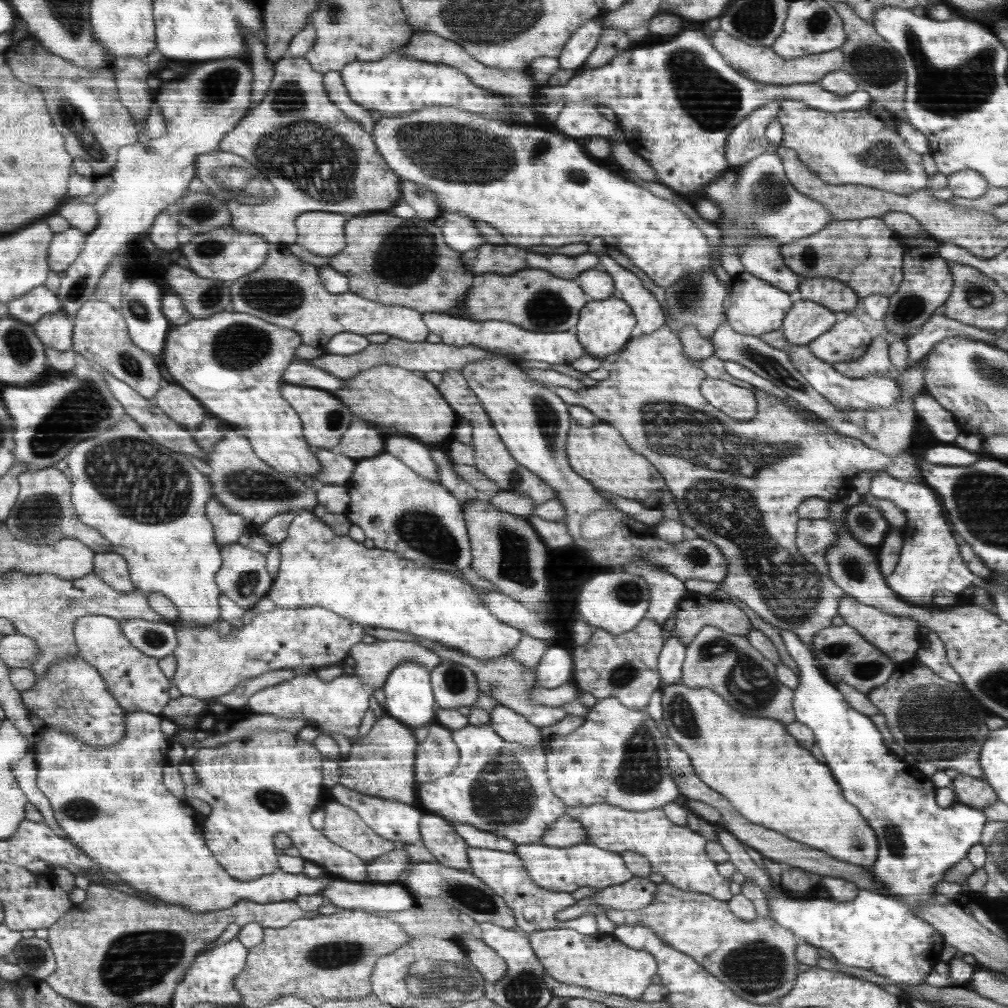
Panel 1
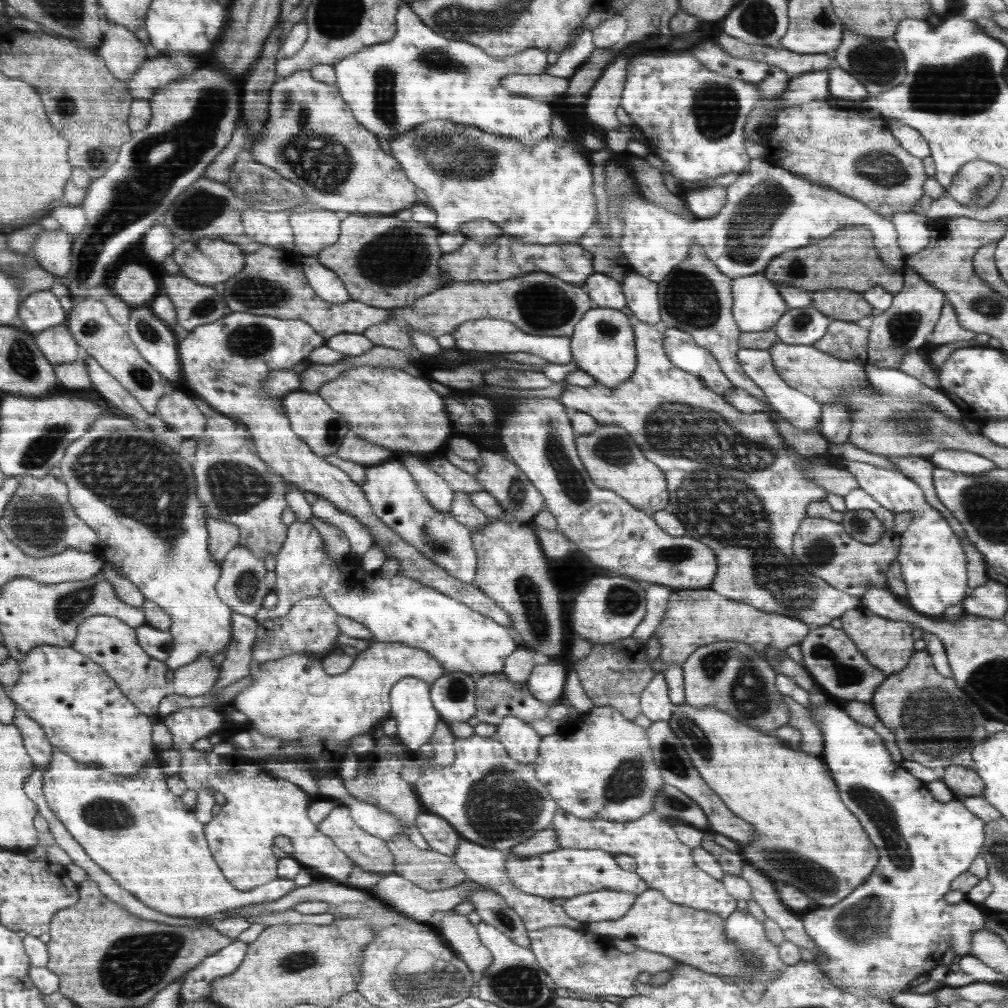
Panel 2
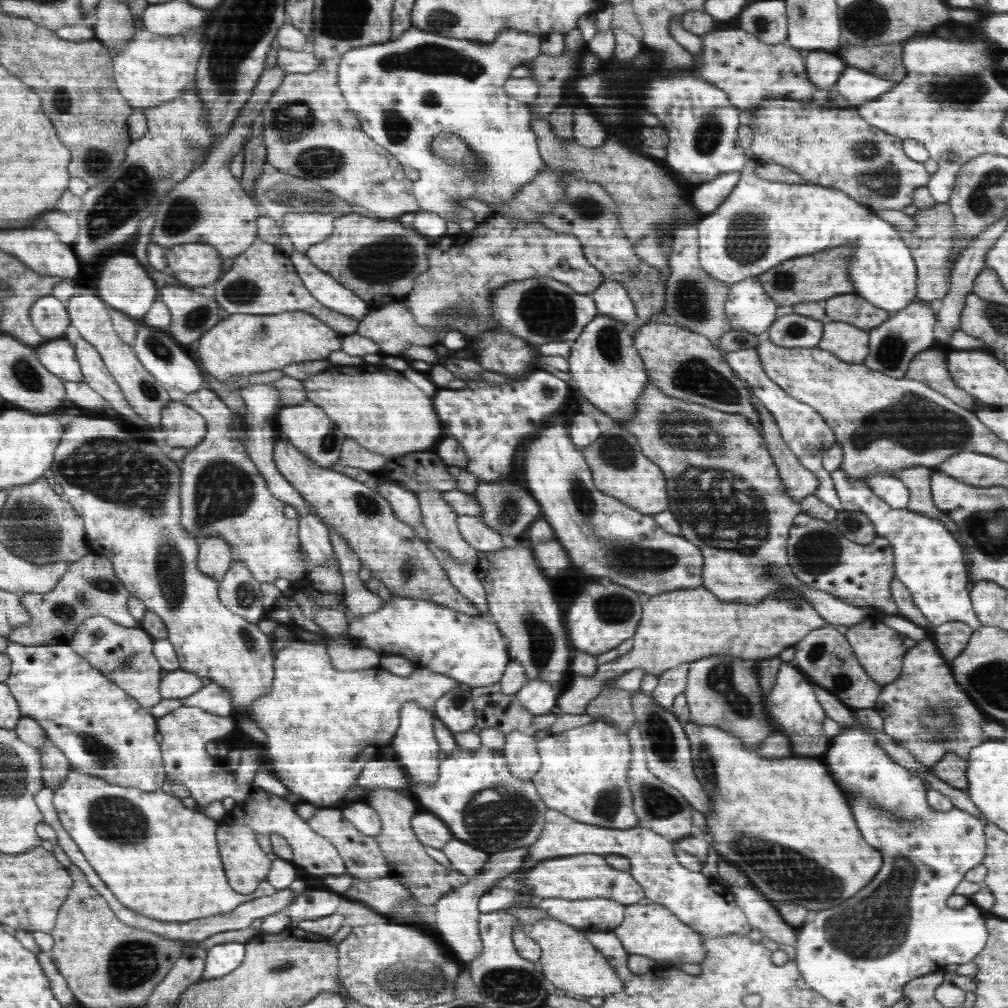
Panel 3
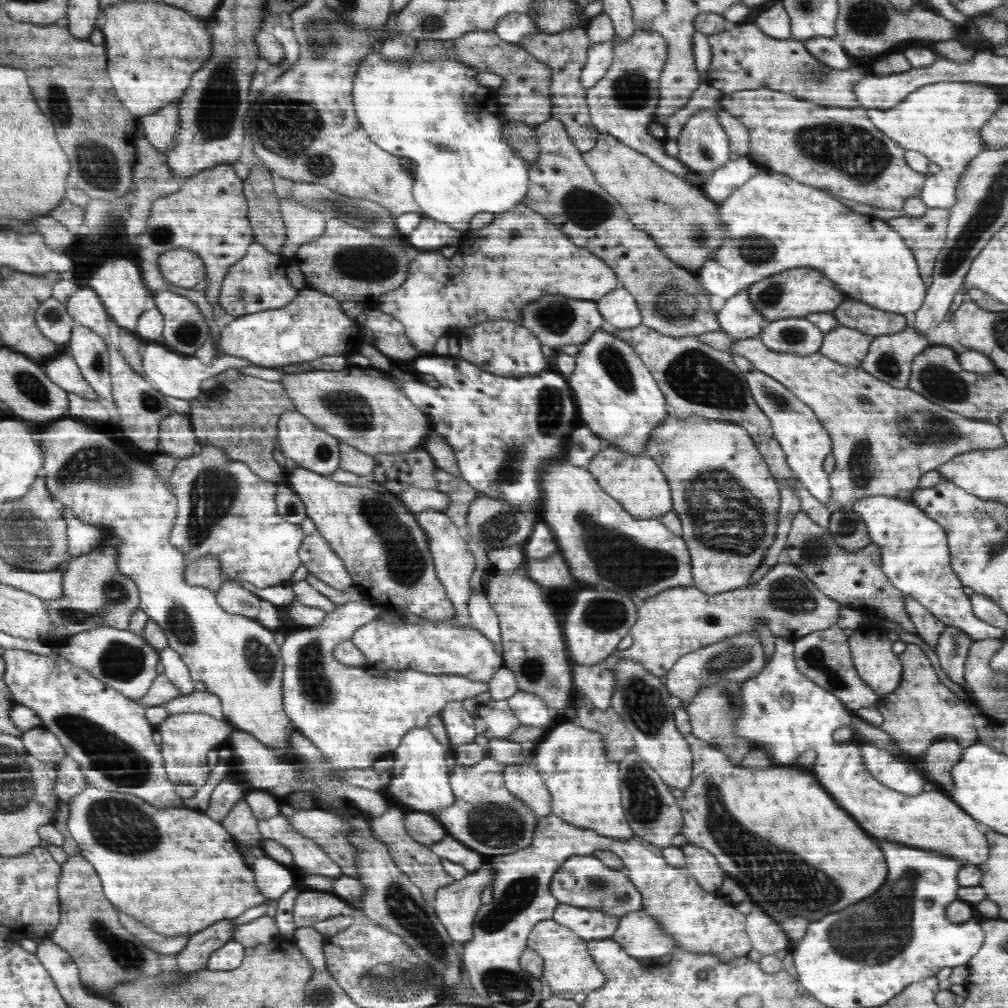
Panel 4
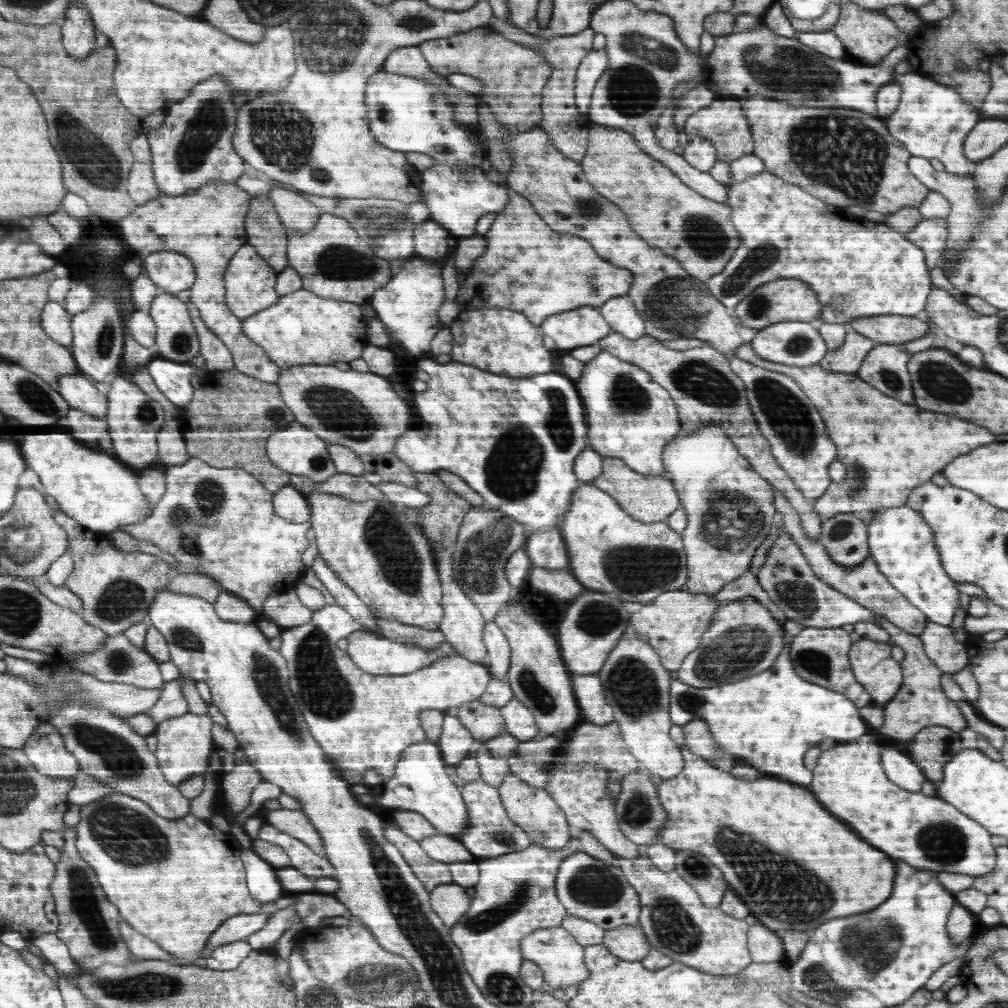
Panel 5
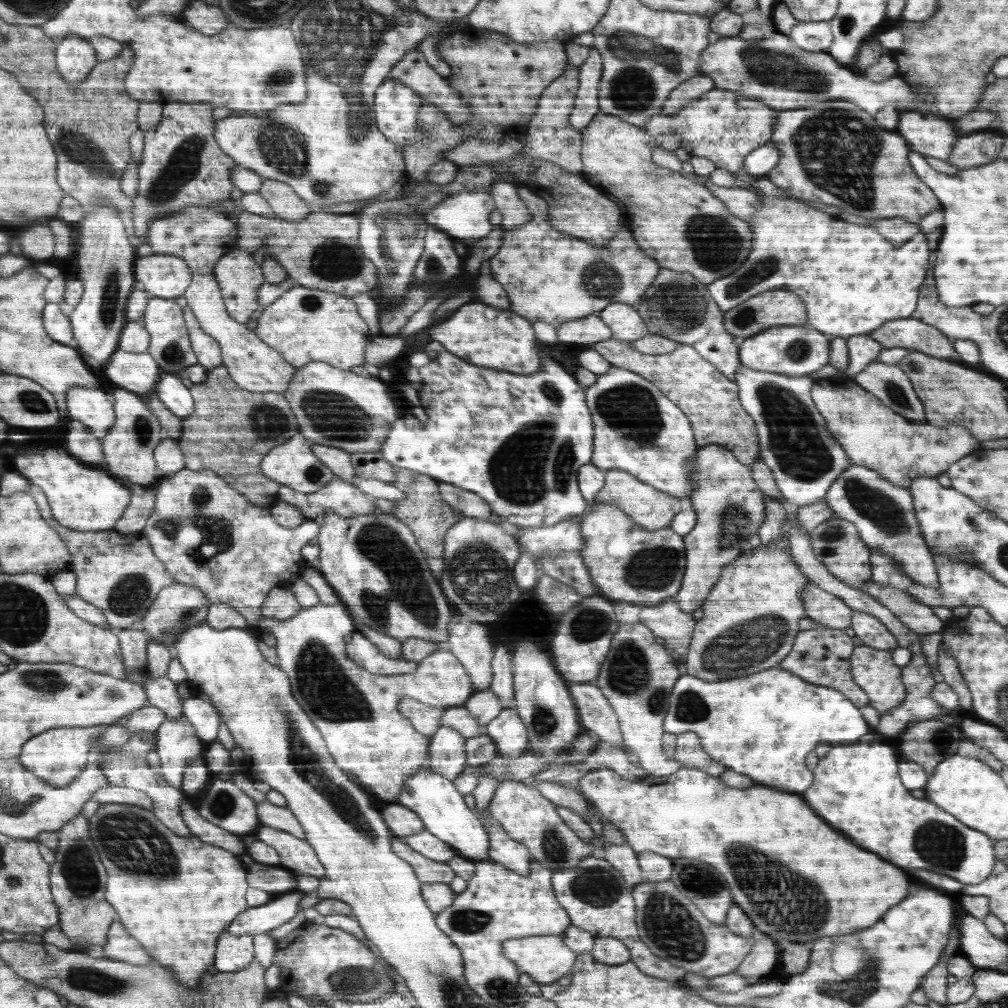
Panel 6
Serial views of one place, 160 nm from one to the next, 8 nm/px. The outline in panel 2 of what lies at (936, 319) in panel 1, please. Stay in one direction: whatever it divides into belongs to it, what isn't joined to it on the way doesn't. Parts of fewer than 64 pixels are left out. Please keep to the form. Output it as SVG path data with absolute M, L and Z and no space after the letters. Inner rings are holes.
M944 305L942 316L939 318L927 345L939 347L940 345L958 342L958 340L972 340L976 337L976 334L976 332L960 326L954 306Z

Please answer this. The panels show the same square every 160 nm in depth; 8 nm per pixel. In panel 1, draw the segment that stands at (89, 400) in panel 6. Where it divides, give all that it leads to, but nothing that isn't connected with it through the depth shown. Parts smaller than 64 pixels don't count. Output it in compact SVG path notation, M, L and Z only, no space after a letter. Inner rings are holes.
M62 310L47 314L42 320L33 324L35 333L43 341L44 346L68 352L73 346L73 320Z

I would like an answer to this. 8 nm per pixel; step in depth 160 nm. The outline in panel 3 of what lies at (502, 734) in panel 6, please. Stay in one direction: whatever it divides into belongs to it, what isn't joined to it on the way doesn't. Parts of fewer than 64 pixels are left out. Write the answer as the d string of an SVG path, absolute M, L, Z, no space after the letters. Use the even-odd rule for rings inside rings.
M527 679L516 694L524 710L535 716L544 716L557 711L559 690L549 682L540 679Z

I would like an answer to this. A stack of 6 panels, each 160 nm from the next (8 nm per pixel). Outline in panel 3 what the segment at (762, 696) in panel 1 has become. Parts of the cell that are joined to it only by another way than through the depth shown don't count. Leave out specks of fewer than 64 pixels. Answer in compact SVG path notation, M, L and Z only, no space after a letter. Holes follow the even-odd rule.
M734 655L701 658L690 663L687 688L684 691L691 722L730 732L748 750L756 750L758 744L774 732L774 726L764 712L757 661L754 663L756 667L749 671L745 659Z

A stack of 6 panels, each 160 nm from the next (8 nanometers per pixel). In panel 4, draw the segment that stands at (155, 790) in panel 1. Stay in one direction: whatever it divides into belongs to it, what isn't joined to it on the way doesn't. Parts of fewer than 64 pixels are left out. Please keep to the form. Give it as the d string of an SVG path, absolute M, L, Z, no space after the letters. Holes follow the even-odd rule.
M86 785L86 788L69 800L70 816L67 818L67 828L71 838L80 847L81 854L88 862L95 867L103 885L103 891L107 899L117 908L118 911L132 914L132 918L144 923L148 928L155 930L169 937L178 935L193 935L202 932L207 926L225 919L235 919L240 914L251 909L253 906L262 905L267 898L260 892L255 881L255 871L242 859L242 853L237 849L237 842L223 826L221 821L212 819L209 815L196 812L196 809L188 807L160 808L152 803L146 802L143 798L131 794L108 791L97 786Z

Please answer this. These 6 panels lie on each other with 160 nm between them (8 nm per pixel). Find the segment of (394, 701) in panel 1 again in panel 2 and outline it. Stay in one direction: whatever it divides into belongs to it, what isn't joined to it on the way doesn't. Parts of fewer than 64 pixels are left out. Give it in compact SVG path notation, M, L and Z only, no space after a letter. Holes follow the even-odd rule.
M407 676L391 690L392 716L396 720L396 737L410 752L410 757L421 757L420 747L431 741L442 720L431 699L430 684L424 679Z

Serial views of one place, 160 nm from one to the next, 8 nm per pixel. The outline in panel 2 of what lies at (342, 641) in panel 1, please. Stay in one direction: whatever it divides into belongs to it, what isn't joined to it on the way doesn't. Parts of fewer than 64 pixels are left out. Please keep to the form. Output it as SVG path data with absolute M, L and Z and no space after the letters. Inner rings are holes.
M319 596L298 601L290 608L286 617L257 621L256 638L251 646L252 664L278 660L290 654L315 654L322 660L328 654L340 649L336 636L341 633L338 625L339 613L330 603ZM200 657L190 665L176 669L172 672L173 694L192 698L210 694L219 680L220 669L210 657Z

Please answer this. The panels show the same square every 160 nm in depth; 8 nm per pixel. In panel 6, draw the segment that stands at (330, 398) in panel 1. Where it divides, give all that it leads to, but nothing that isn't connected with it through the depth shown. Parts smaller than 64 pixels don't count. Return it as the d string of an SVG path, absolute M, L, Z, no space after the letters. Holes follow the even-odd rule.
M298 432L283 445L278 445L266 454L262 460L262 471L268 478L286 485L304 494L314 494L317 490L328 485L336 478L331 471L312 450L312 442L305 435Z

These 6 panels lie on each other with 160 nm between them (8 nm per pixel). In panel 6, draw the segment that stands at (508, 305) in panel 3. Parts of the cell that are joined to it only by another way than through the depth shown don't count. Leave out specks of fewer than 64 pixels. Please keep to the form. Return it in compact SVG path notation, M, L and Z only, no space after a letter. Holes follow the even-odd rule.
M588 315L579 319L563 321L557 328L557 344L593 346L614 336L611 327L599 316Z

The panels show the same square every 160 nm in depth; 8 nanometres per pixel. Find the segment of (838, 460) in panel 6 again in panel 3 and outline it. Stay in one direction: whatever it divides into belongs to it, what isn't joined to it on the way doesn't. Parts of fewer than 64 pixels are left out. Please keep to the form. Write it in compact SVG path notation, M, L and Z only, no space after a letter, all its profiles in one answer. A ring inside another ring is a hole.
M754 348L728 353L723 358L727 360L728 364L731 364L731 368L738 374L739 378L742 378L751 387L752 392L775 416L776 424L784 442L788 445L788 449L796 455L804 468L809 468L818 477L819 485L814 492L814 497L825 502L834 510L842 511L842 500L839 499L839 494L836 491L835 481L831 477L831 473L823 467L823 455L836 442L834 428L815 407L800 402L800 399L789 395L779 383L775 383L763 369L759 352Z

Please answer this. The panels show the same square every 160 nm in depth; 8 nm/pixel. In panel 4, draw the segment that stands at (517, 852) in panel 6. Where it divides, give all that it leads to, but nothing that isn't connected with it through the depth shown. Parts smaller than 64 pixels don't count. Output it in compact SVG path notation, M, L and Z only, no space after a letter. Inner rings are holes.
M485 757L477 764L468 766L468 768L456 763L454 770L452 770L451 785L456 802L450 808L436 814L436 818L443 823L446 832L454 839L458 839L465 846L479 852L486 859L512 854L531 846L534 841L534 834L538 829L539 820L536 813L528 805L525 805L507 789L506 771L502 763L496 762L491 757Z

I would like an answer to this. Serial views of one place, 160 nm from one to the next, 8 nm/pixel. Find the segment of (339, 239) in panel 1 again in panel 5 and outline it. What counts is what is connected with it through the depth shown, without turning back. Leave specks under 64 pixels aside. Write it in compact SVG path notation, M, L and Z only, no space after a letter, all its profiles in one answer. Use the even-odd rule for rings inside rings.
M274 187L267 196L273 202L281 224L288 231L308 233L315 229L322 217L323 210L320 207L294 191Z

